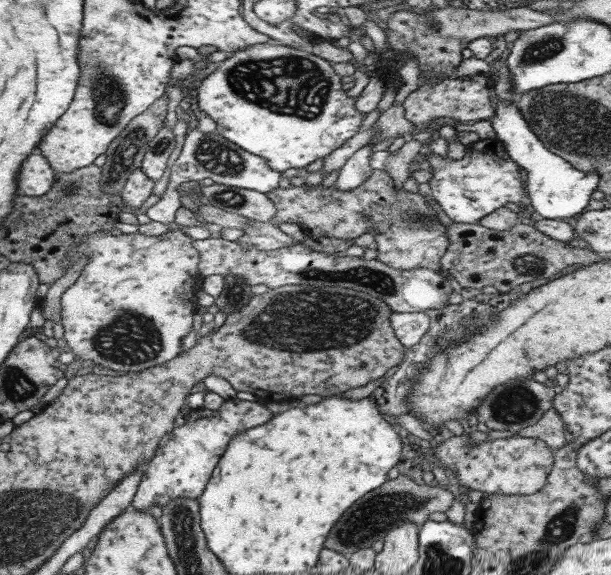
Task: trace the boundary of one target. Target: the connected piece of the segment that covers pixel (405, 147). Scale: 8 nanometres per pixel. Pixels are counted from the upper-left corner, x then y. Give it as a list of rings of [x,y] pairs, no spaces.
[[[407,136],[404,144],[395,150],[393,154],[389,154],[385,160],[384,166],[387,175],[392,179],[394,192],[399,192],[402,189],[403,182],[411,176],[408,165],[417,156],[421,144],[423,142]]]

